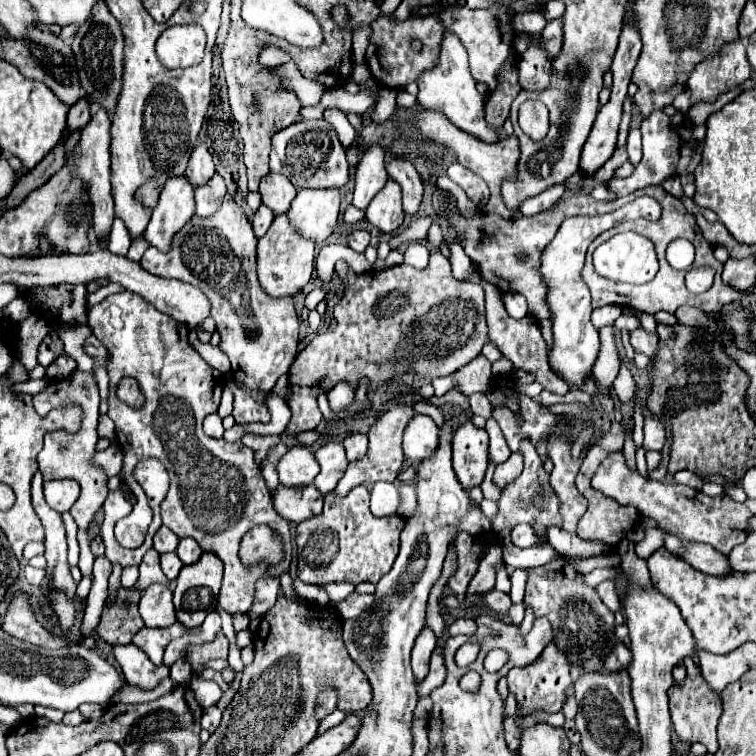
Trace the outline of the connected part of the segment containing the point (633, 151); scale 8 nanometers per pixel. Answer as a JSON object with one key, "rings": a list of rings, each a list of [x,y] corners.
{"rings":[[[632,128],[632,130],[630,130],[626,150],[628,150],[628,160],[630,160],[632,164],[638,164],[640,158],[642,158],[642,148],[640,148],[640,130],[638,130],[638,128]]]}

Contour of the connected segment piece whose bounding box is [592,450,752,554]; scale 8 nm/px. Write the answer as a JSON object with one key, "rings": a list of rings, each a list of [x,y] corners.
{"rings":[[[622,450],[608,454],[594,472],[592,486],[606,496],[614,498],[622,506],[634,506],[640,514],[654,518],[666,532],[680,536],[686,542],[712,544],[718,552],[728,554],[736,544],[742,544],[748,534],[748,518],[752,516],[744,504],[730,500],[728,496],[706,496],[700,490],[682,484],[662,484],[652,478],[644,478],[636,468],[626,464]]]}

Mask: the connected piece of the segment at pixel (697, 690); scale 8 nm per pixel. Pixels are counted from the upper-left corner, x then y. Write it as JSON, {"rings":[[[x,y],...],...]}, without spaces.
{"rings":[[[692,658],[684,660],[684,666],[688,670],[688,676],[684,682],[676,682],[672,684],[672,688],[668,690],[668,700],[670,700],[670,716],[672,716],[672,724],[674,724],[674,732],[678,734],[678,738],[682,742],[694,744],[694,742],[702,742],[710,754],[714,754],[718,750],[718,738],[716,738],[716,724],[718,718],[722,714],[722,702],[720,696],[716,692],[712,692],[708,688],[708,684],[702,678],[700,666],[696,666],[692,662]]]}

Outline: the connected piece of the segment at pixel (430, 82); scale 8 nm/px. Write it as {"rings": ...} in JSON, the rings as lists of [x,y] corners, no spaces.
{"rings":[[[450,32],[444,34],[444,40],[440,44],[438,62],[430,70],[424,70],[420,74],[420,78],[418,78],[418,104],[426,110],[442,112],[460,130],[464,130],[484,142],[498,140],[498,134],[492,128],[488,128],[488,124],[484,120],[484,102],[482,102],[480,92],[476,90],[476,80],[470,74],[466,48],[462,46],[462,42],[456,34],[450,34]]]}

